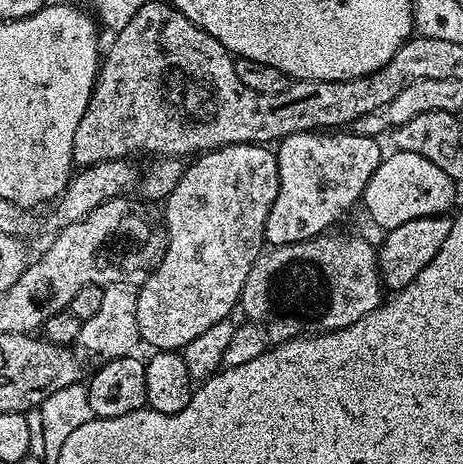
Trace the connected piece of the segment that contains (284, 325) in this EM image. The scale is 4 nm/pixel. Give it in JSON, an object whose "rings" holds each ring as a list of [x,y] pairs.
{"rings":[[[326,233],[318,235],[316,239],[308,239],[307,241],[299,241],[291,245],[283,245],[282,247],[269,247],[262,250],[260,257],[255,261],[255,265],[251,265],[251,273],[247,273],[247,281],[241,290],[241,298],[239,300],[240,310],[245,310],[244,318],[252,321],[265,329],[268,342],[276,345],[285,343],[288,339],[300,339],[311,335],[326,335],[329,331],[338,331],[347,325],[355,325],[355,321],[359,321],[363,317],[367,317],[367,313],[371,313],[383,301],[383,284],[381,282],[381,271],[377,267],[377,247],[369,244],[367,240],[360,239],[357,235],[333,235],[334,233]]]}

